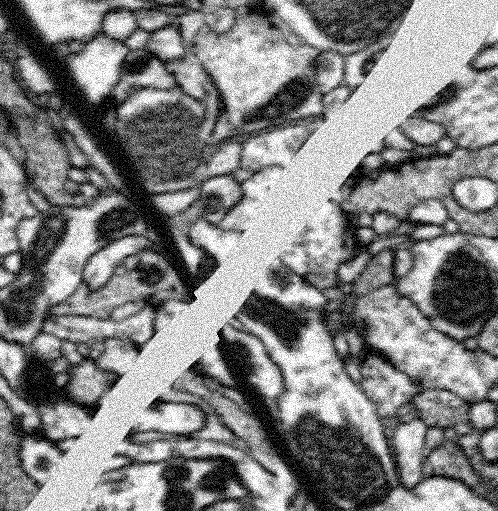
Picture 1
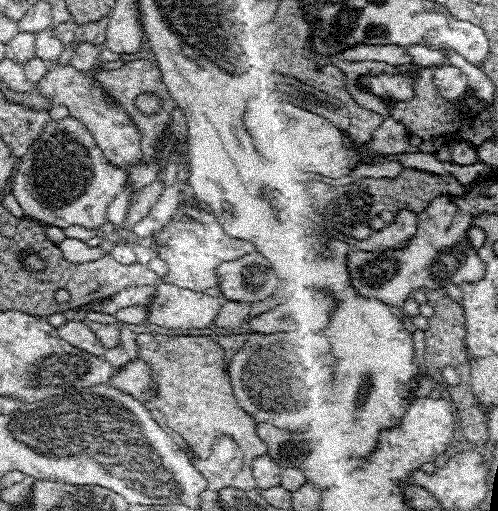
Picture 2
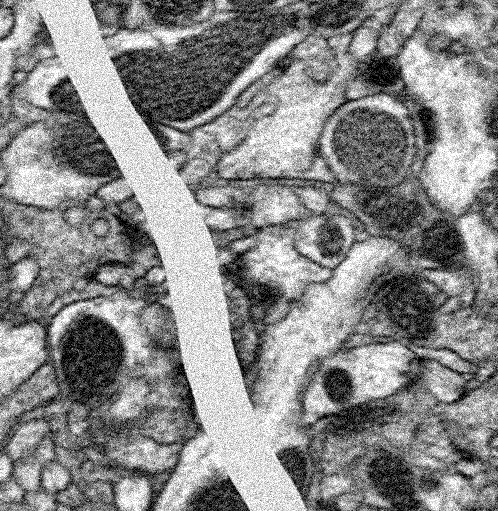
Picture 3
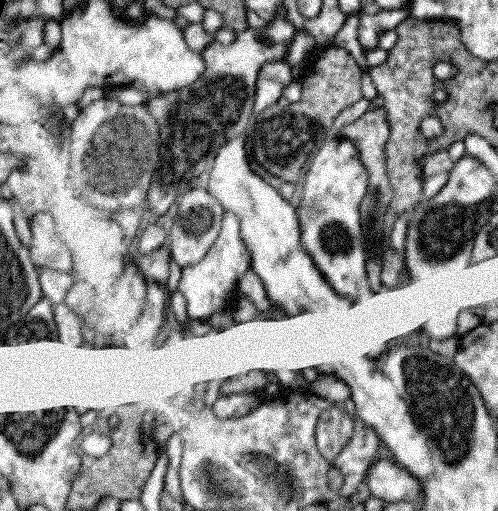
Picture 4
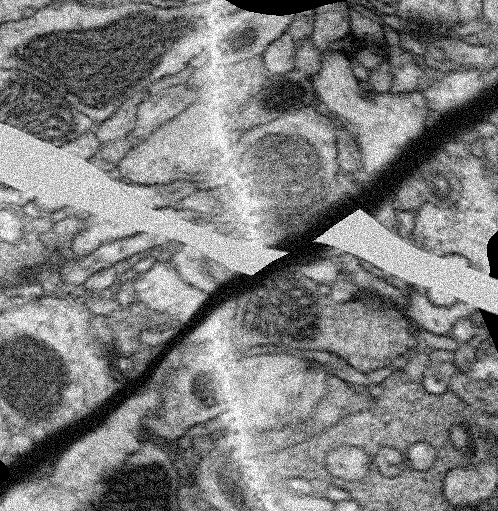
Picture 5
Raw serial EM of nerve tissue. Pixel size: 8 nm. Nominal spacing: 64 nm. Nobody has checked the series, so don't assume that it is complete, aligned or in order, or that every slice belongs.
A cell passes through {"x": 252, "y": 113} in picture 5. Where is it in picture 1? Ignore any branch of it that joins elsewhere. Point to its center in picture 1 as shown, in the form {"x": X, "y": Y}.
{"x": 143, "y": 70}

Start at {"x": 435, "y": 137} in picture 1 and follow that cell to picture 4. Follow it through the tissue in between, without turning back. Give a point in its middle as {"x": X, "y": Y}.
{"x": 69, "y": 326}

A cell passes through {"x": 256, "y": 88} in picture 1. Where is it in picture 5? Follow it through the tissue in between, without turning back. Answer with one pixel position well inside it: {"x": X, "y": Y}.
{"x": 178, "y": 150}

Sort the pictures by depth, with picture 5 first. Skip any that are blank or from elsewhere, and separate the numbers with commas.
5, 4, 3, 2, 1

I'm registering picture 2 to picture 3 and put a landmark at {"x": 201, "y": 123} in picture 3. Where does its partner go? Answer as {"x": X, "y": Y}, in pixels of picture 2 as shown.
{"x": 120, "y": 390}

